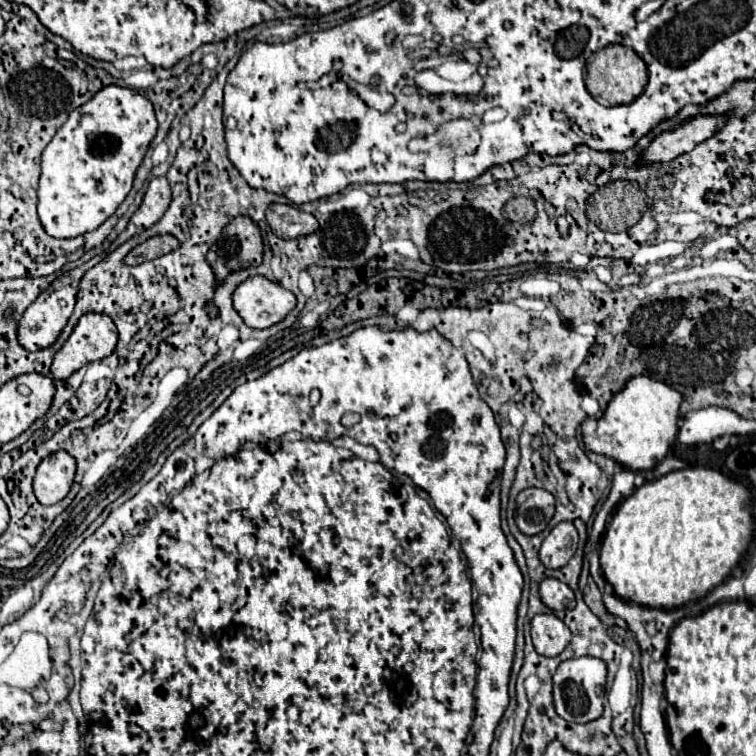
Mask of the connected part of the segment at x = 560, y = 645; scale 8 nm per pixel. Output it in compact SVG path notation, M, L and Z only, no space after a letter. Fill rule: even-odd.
M539 613L531 619L531 637L539 655L555 657L571 641L571 631L553 613Z

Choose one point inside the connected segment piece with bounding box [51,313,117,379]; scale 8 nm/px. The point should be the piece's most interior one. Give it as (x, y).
(94, 336)

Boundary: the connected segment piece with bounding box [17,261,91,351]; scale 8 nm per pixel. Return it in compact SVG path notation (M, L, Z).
M91 261L89 263L83 263L63 275L59 275L23 313L19 325L17 325L17 341L19 345L23 345L23 349L27 351L39 351L39 349L45 349L49 347L57 335L61 333L63 325L67 323L67 319L71 317L73 313L73 307L75 307L75 293L77 293L77 285L83 277L83 273L91 267Z

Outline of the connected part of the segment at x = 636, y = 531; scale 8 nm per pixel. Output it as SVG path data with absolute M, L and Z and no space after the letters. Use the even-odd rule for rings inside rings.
M689 467L645 483L617 507L601 543L601 569L607 583L613 587L617 597L649 609L681 607L689 601L705 597L731 575L731 569L747 551L753 531L749 503L749 491L715 469Z

